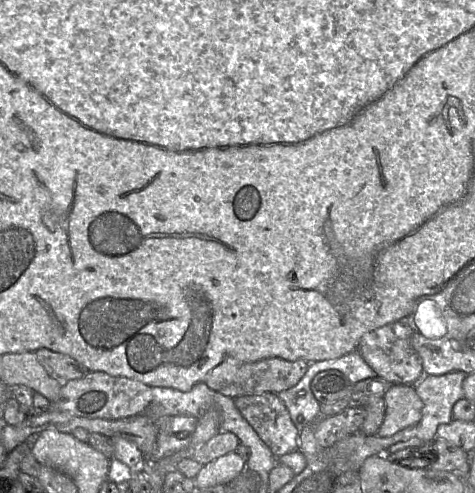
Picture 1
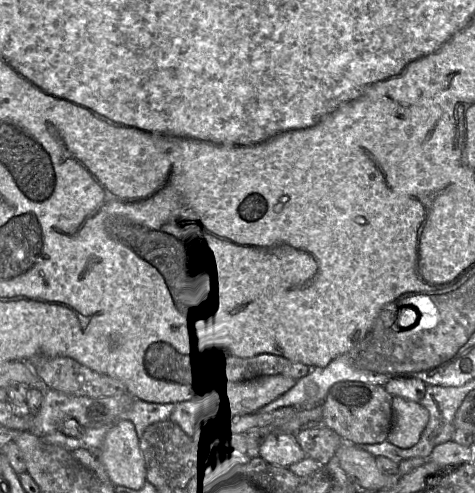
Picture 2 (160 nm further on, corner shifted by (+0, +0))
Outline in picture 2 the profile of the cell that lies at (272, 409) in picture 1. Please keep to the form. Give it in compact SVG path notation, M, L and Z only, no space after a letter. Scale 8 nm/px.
M273 432L266 436L257 455L267 462L288 468L306 457L296 435L284 432Z

